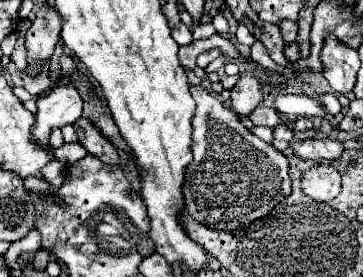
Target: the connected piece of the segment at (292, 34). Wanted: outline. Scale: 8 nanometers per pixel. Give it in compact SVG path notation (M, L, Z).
M284 21L284 23L280 25L280 33L282 33L282 39L284 39L286 43L292 43L292 41L296 39L298 27L296 27L294 21Z

